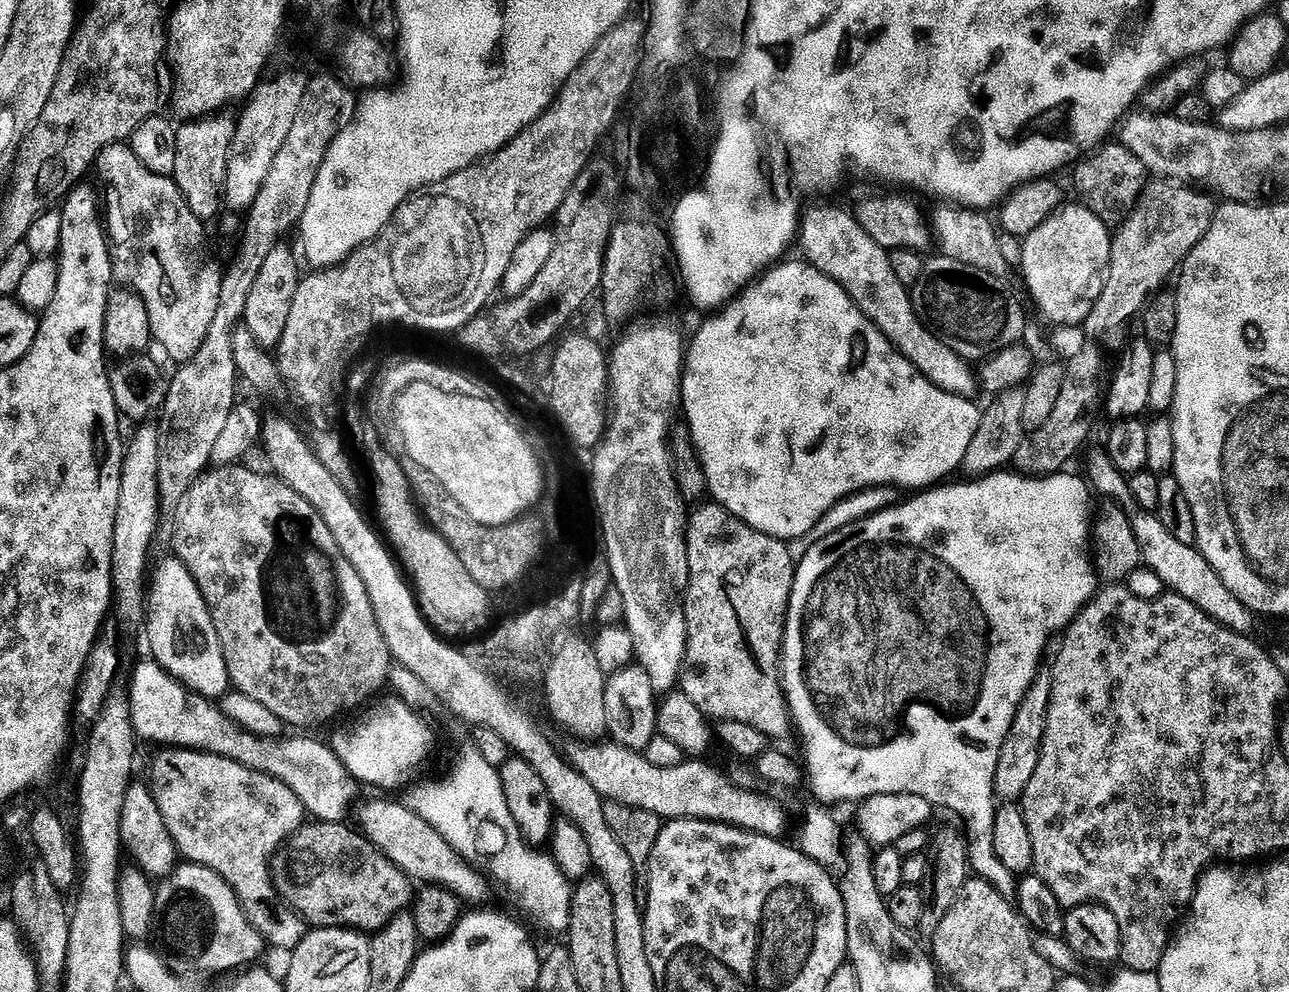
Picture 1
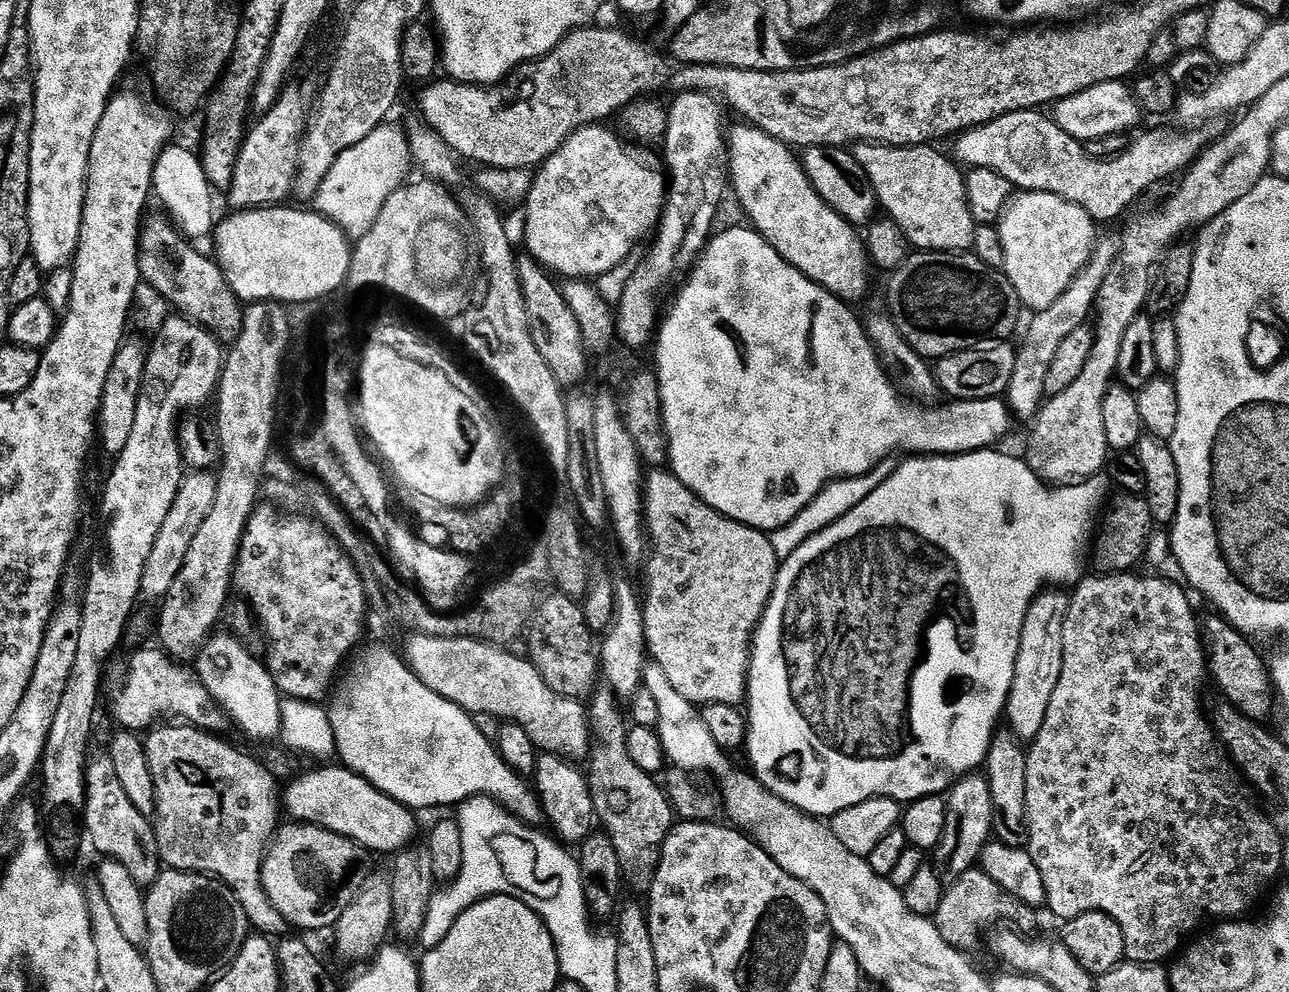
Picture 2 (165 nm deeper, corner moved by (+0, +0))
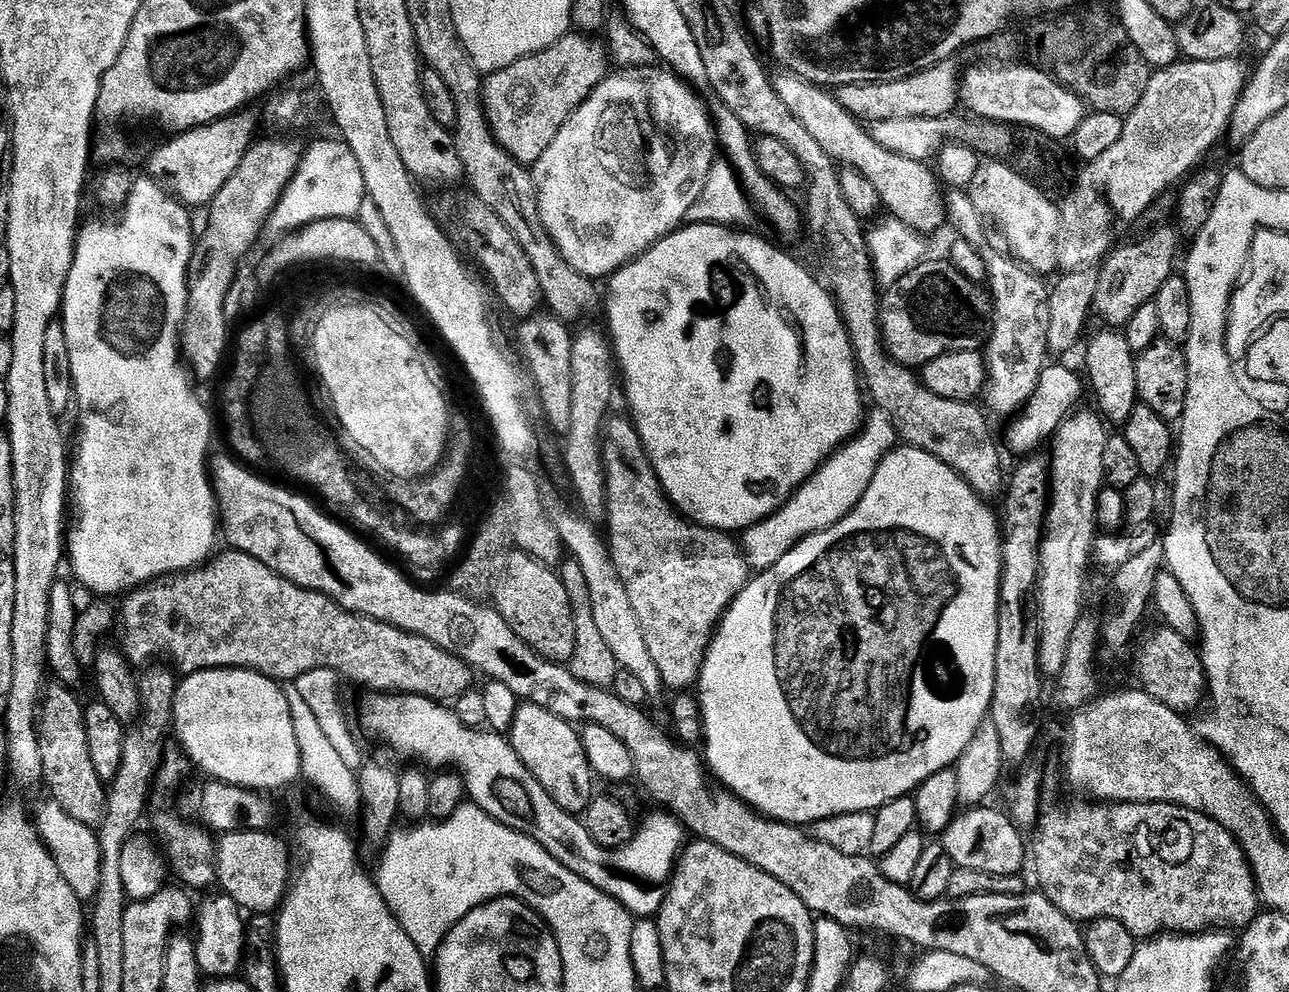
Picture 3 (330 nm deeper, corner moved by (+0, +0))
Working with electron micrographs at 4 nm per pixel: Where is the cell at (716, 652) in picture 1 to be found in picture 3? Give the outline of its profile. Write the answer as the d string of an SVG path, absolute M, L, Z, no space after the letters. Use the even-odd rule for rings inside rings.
M613 415L604 425L602 447L604 449L604 477L608 483L608 506L606 509L606 543L611 549L613 566L630 594L631 605L638 614L645 635L646 647L658 666L663 683L670 689L688 690L697 683L708 647L712 644L720 621L728 607L736 600L750 579L748 560L743 547L736 544L731 535L723 530L706 528L683 516L672 507L656 471L648 461L648 453L636 432L631 419Z

